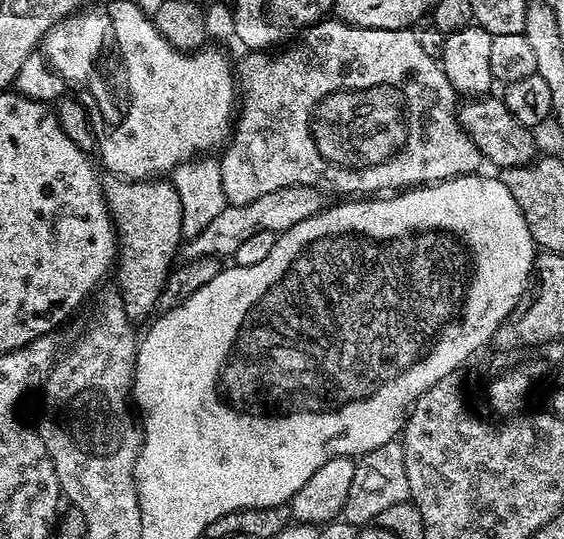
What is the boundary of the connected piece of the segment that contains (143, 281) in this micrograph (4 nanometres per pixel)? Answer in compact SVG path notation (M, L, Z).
M117 177L112 182L105 187L105 200L109 202L119 244L116 286L130 321L148 320L154 314L159 293L174 266L173 254L176 251L178 254L183 243L183 205L176 187L169 181L126 181Z

